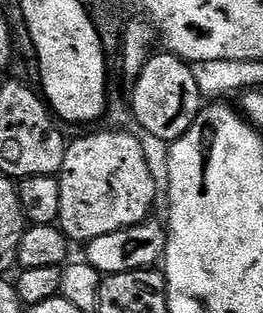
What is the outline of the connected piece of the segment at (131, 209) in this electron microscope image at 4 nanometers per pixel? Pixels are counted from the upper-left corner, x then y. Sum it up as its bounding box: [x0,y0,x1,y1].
[59,130,157,244]

